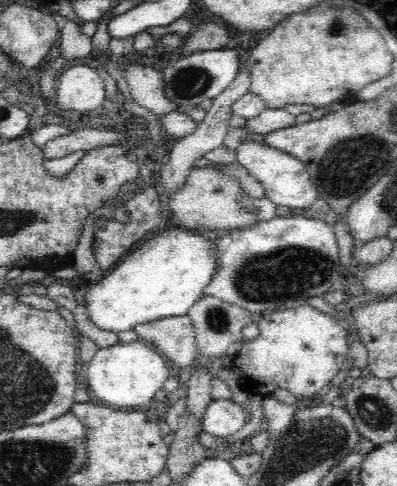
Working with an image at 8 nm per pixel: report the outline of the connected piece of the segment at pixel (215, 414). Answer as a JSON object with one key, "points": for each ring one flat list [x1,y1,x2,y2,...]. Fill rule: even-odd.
{"points":[[212,400,200,420,204,431,220,437,236,434,246,423,246,414,244,409,235,401,230,400]]}

